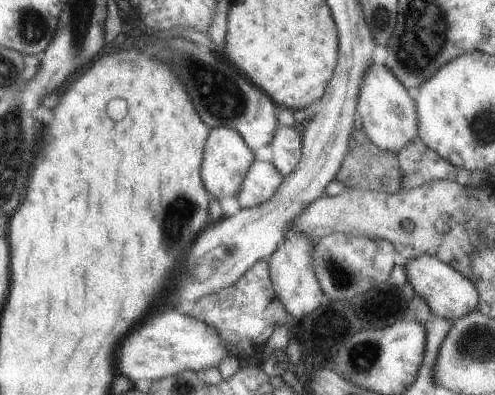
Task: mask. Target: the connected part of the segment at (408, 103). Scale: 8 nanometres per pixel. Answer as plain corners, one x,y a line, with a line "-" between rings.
372,62
364,73
357,100
357,118
362,122
362,129
366,136
383,151
398,154
409,142
418,138
418,117
414,104
414,95
394,76
394,73
384,64

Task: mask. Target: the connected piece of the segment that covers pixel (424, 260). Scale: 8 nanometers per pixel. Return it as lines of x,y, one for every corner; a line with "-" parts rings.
420,255
410,260
403,260
405,272
402,281
408,281
416,295
421,296
430,307
431,313
440,318
454,321
476,310
479,294
473,281
453,266
439,261
430,255

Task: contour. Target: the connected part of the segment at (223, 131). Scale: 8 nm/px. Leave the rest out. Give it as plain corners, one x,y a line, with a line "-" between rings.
219,126
210,130
205,142
201,177
206,190
212,199
219,202
226,197
237,198
243,185
244,177
256,160
255,152
244,142
244,139
229,126

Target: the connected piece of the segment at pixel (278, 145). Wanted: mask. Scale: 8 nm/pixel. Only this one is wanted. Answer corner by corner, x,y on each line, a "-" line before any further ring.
278,124
273,140
268,144
272,150
272,164
283,177
292,173
302,152
302,139
294,126

